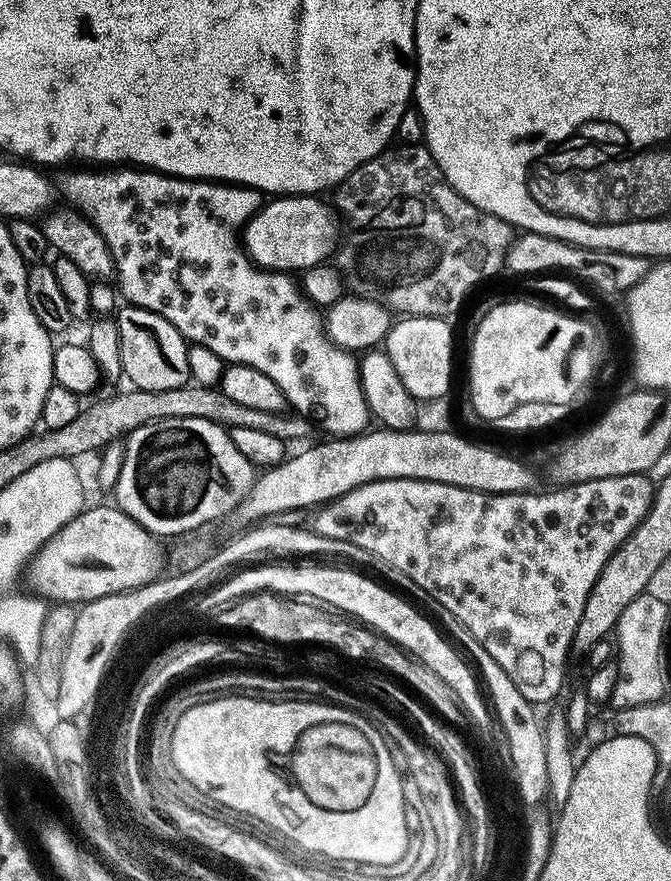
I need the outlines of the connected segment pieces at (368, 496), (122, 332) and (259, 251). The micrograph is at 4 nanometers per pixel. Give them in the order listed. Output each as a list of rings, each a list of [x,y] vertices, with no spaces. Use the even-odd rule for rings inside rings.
[[[626,474],[618,478],[594,478],[590,482],[578,482],[577,484],[565,484],[556,486],[553,492],[540,492],[533,490],[530,492],[511,492],[510,494],[498,494],[489,496],[487,492],[475,492],[466,490],[458,486],[446,486],[438,482],[426,482],[425,480],[379,480],[358,486],[346,494],[342,494],[337,500],[330,500],[326,504],[319,505],[311,513],[311,531],[317,532],[322,538],[330,538],[334,542],[347,542],[358,546],[369,557],[377,556],[380,560],[385,560],[396,572],[401,572],[412,584],[417,584],[431,599],[438,601],[476,641],[482,644],[510,674],[513,682],[520,687],[522,698],[526,698],[534,706],[548,704],[564,688],[564,667],[568,664],[568,656],[572,652],[572,639],[578,630],[578,622],[582,618],[582,610],[586,610],[586,598],[606,562],[622,546],[626,538],[637,528],[646,518],[646,514],[652,505],[654,495],[653,481],[648,481],[649,477],[644,474]]]
[[[124,306],[114,316],[121,348],[121,366],[123,375],[133,389],[141,392],[174,390],[189,383],[188,349],[190,347],[184,335],[166,318],[154,314],[145,308]]]
[[[316,194],[278,196],[259,208],[242,229],[244,250],[252,263],[258,268],[289,274],[323,265],[338,247],[338,220],[333,209],[320,199]]]

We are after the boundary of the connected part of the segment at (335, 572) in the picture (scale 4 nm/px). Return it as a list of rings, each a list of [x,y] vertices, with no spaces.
[[[324,562],[276,563],[280,564],[260,564],[256,572],[252,568],[246,569],[245,572],[237,571],[235,575],[228,578],[233,580],[223,581],[222,589],[224,588],[226,595],[233,595],[232,597],[236,598],[269,592],[283,594],[289,598],[311,598],[337,612],[347,612],[349,616],[353,612],[360,612],[361,622],[379,632],[387,640],[393,640],[405,652],[410,648],[416,648],[416,652],[420,652],[420,648],[424,648],[424,644],[432,640],[432,630],[436,624],[423,611],[420,613],[414,605],[407,604],[407,599],[403,595],[400,595],[397,600],[392,600],[391,587],[383,588],[382,585],[375,584],[370,577],[359,576],[348,568],[327,568],[324,565],[327,563]]]

